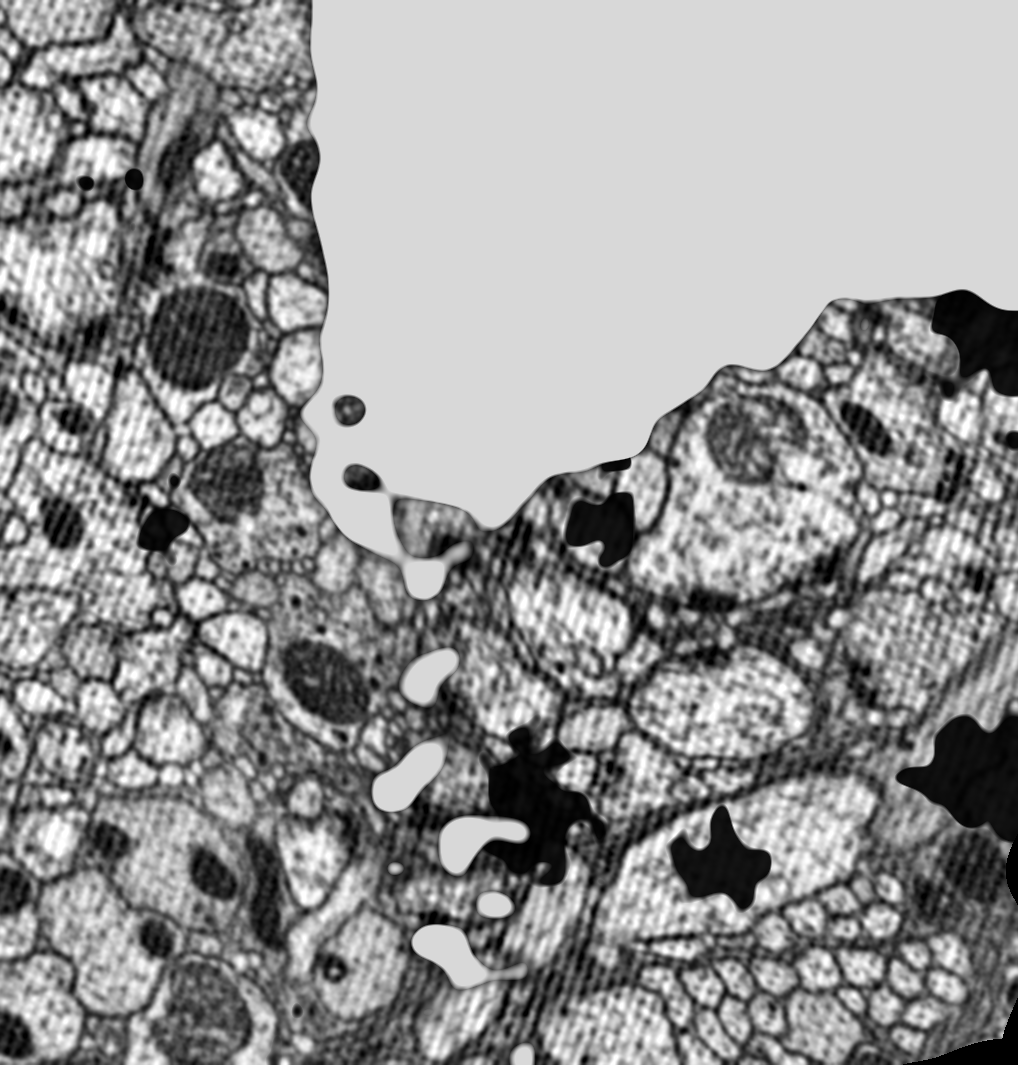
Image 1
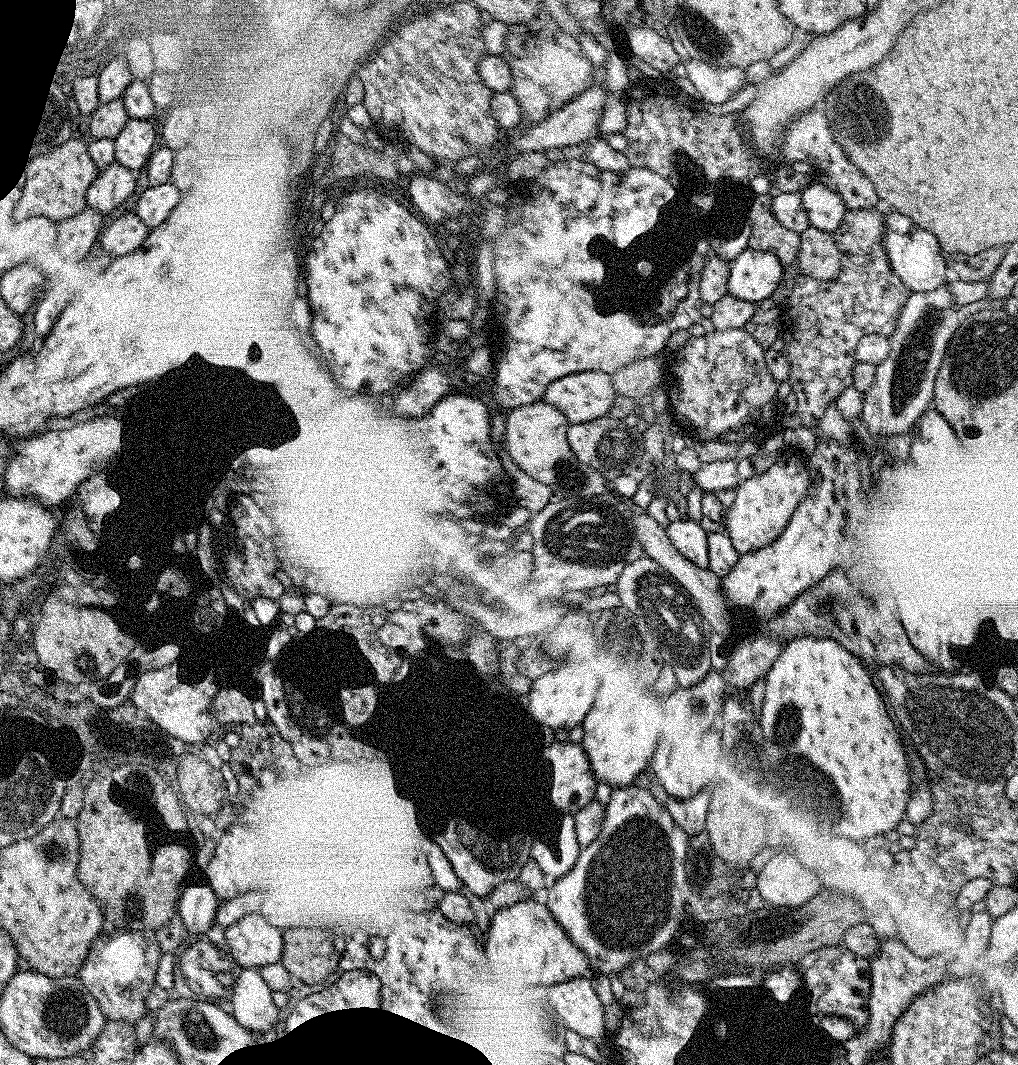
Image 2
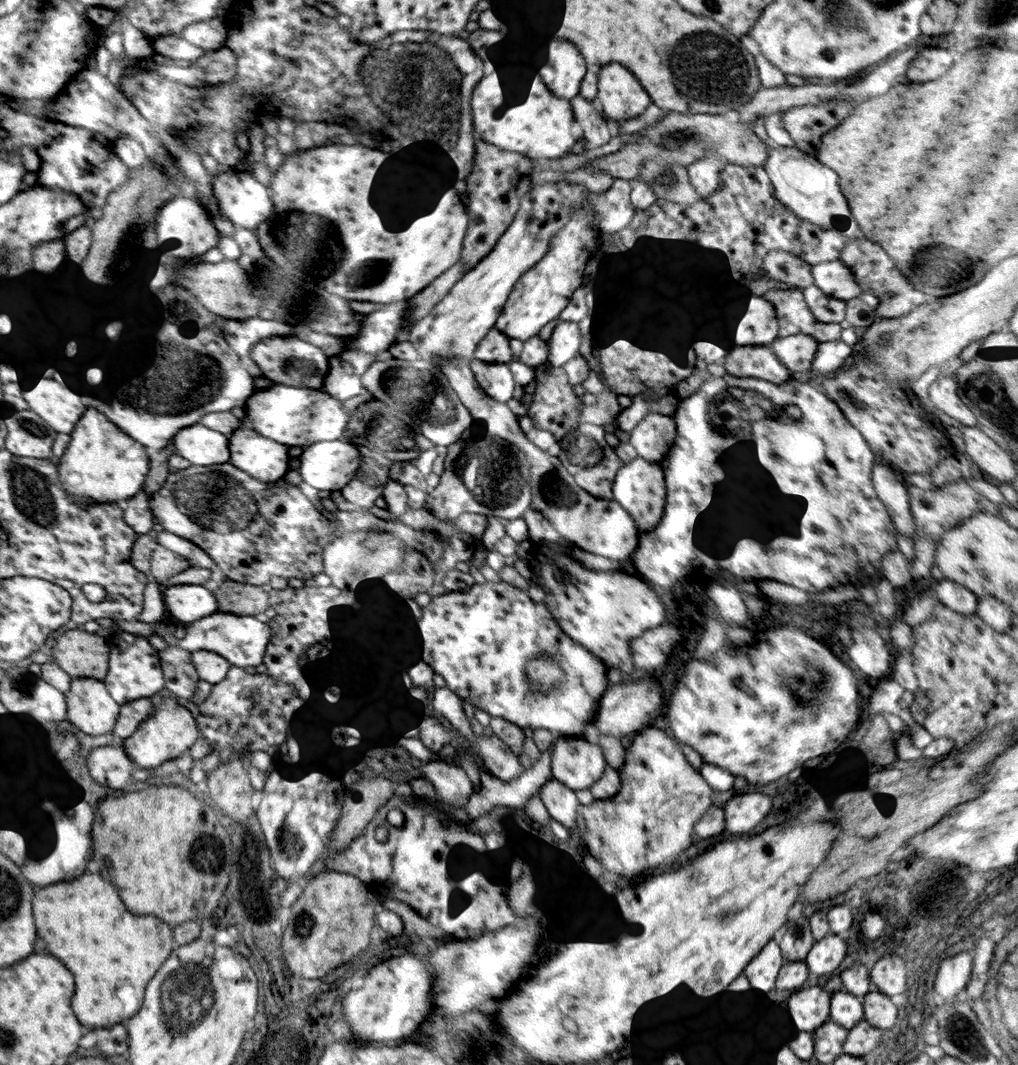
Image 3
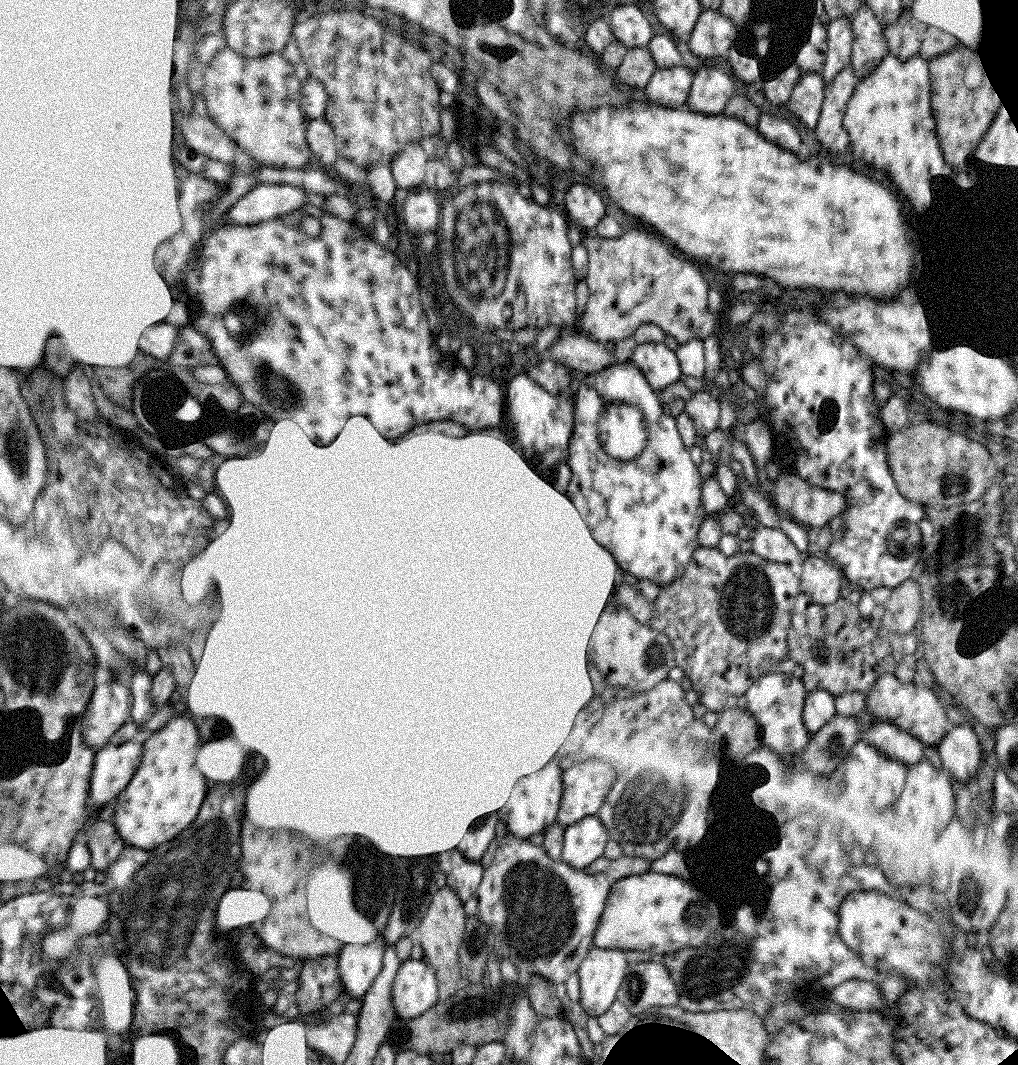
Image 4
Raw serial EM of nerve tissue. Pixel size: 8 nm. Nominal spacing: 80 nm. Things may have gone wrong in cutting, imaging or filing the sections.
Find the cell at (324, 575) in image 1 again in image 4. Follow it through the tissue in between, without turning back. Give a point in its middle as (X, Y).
(629, 655)

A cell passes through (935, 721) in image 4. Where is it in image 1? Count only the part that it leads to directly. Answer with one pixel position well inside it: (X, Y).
(166, 731)

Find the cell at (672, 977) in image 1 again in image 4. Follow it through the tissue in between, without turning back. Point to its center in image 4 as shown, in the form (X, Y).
(837, 91)

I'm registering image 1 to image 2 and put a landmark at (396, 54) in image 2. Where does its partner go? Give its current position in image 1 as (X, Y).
(944, 682)

